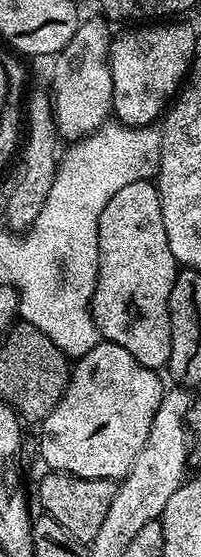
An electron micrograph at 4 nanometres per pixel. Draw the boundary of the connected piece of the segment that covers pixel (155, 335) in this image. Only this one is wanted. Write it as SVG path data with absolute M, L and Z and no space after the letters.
M136 180L120 188L98 221L98 283L90 311L99 335L120 348L128 348L140 364L161 371L170 361L170 293L179 272L164 232L164 212L157 185Z

